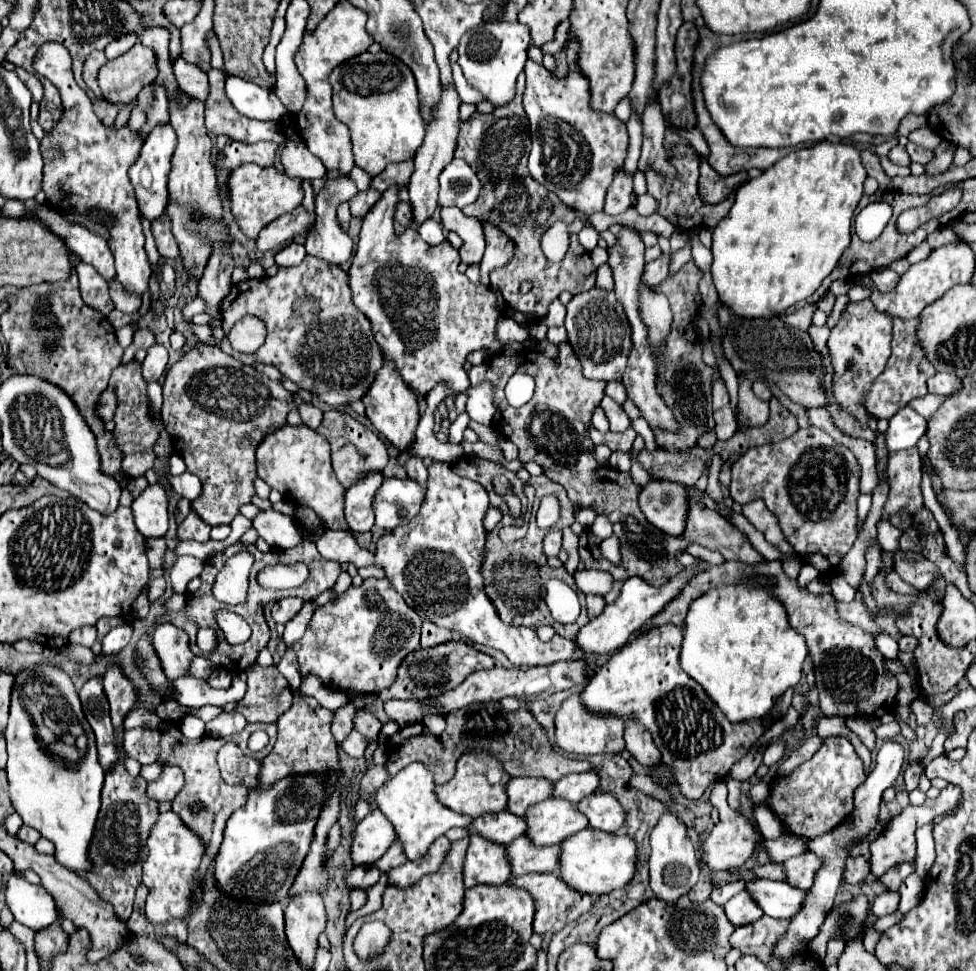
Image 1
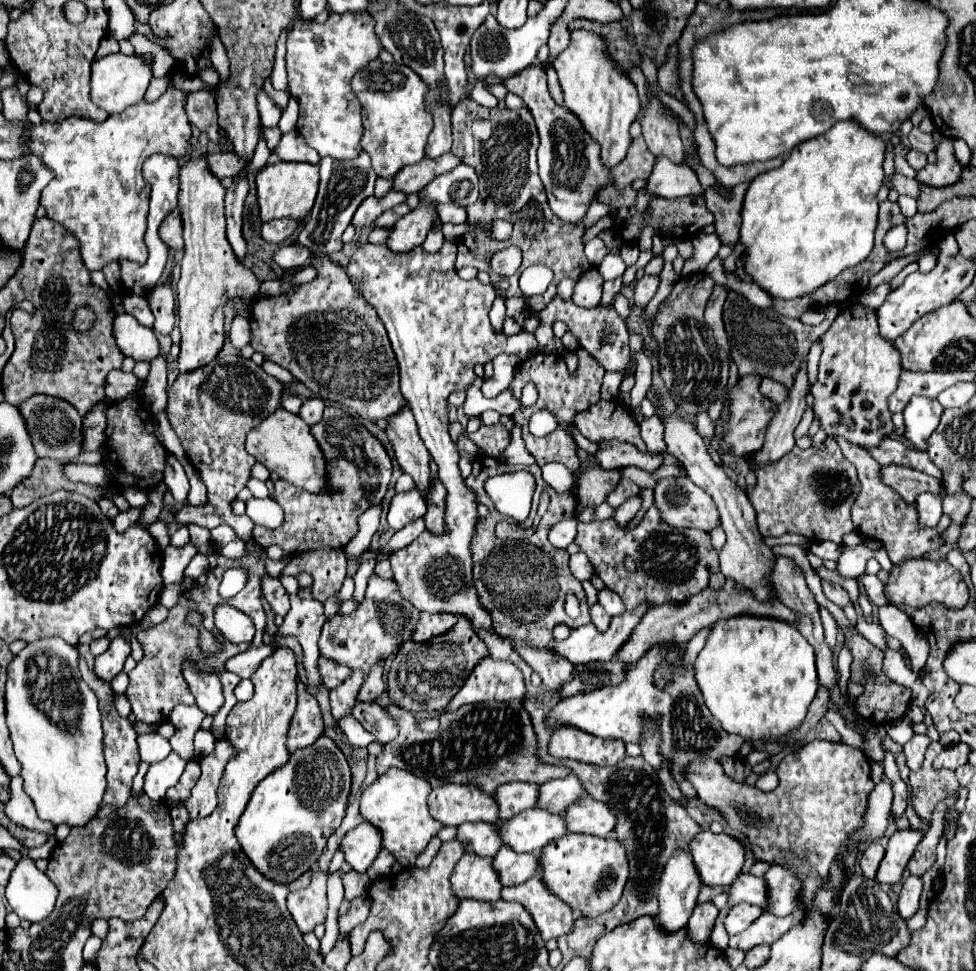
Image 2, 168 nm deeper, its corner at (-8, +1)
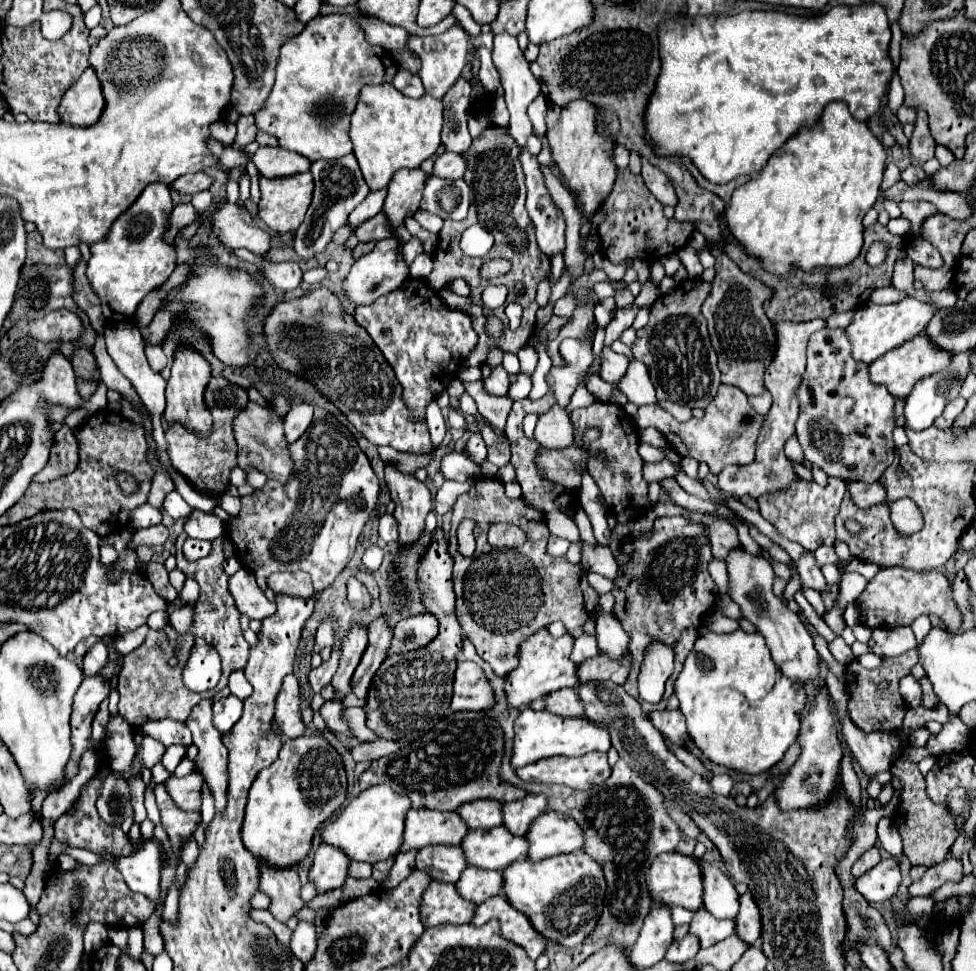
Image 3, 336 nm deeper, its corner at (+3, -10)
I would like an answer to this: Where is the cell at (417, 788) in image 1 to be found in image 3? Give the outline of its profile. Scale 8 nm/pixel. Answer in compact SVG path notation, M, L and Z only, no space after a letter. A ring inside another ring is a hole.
M378 784L364 792L360 792L342 812L336 820L326 824L320 832L322 842L330 844L334 848L340 848L350 860L358 862L370 862L376 864L380 860L390 858L402 844L402 832L404 832L404 818L410 810L408 796L396 794L390 786Z

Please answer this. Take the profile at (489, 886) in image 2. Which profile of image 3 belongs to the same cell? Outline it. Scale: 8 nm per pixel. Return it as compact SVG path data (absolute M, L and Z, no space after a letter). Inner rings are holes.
M432 882L420 900L420 920L426 928L438 924L468 924L476 906L458 896L454 884Z

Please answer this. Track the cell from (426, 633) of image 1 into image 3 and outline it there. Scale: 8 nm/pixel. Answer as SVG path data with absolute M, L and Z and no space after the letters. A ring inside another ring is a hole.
M418 614L404 618L394 628L394 638L388 648L390 654L410 652L416 648L424 648L428 642L432 642L438 634L438 620L432 614Z

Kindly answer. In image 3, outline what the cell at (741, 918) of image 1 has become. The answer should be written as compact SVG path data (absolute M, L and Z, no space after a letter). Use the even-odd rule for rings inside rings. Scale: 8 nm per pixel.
M700 908L700 910L696 910L688 932L700 940L702 948L710 948L712 944L718 944L734 934L734 922L718 920L712 914L708 914L704 908Z

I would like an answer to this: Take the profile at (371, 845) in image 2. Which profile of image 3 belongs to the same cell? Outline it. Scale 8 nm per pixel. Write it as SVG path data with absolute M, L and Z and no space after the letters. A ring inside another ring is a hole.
M320 844L314 852L314 860L308 872L308 880L314 884L316 894L326 894L328 890L336 890L344 884L348 874L348 856L334 846Z

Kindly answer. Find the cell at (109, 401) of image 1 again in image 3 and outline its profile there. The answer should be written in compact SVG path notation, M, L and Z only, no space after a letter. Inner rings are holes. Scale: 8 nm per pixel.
M62 426L56 432L56 442L50 452L50 460L44 466L40 474L36 474L32 480L34 482L48 482L56 480L68 472L74 472L78 464L78 442L74 438L74 430L68 426Z

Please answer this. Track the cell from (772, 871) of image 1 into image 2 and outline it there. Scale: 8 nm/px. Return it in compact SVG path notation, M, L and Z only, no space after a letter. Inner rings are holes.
M703 885L699 892L696 905L712 900L715 895L719 895L719 893L727 891L727 889L729 889L729 887L707 887L707 885Z

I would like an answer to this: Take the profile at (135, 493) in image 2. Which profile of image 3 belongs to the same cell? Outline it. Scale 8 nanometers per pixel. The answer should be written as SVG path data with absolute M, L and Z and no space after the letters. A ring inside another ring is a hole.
M142 504L140 508L136 508L130 516L130 522L134 528L148 528L148 526L156 526L162 522L162 512L158 508L152 508L150 504Z

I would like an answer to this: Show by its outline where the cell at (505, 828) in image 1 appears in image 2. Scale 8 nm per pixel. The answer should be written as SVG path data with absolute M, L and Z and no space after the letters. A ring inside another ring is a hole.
M477 821L477 823L463 823L459 825L459 841L467 845L467 849L475 851L477 855L489 855L495 857L495 851L503 847L503 841L499 841L499 821Z

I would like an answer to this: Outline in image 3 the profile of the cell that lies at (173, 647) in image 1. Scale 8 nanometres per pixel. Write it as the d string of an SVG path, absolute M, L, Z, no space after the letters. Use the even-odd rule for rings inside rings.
M202 700L200 704L196 704L196 708L192 708L192 714L186 720L186 726L192 730L192 738L194 738L194 746L198 748L198 756L194 758L194 768L204 776L204 780L208 782L212 796L214 796L214 806L216 812L224 812L224 804L226 804L226 790L228 790L228 752L222 744L222 736L220 732L214 728L212 724L212 700Z

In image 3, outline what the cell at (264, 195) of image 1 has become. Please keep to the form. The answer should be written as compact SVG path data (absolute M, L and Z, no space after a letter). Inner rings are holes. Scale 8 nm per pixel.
M294 174L286 178L260 178L262 200L258 216L278 234L288 234L304 222L304 214L312 202L312 174Z

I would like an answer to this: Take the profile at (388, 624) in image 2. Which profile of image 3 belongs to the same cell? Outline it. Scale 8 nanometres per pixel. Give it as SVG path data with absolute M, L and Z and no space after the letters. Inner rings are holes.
M354 576L348 580L348 602L354 608L368 608L372 604L372 598L370 598L368 590Z

